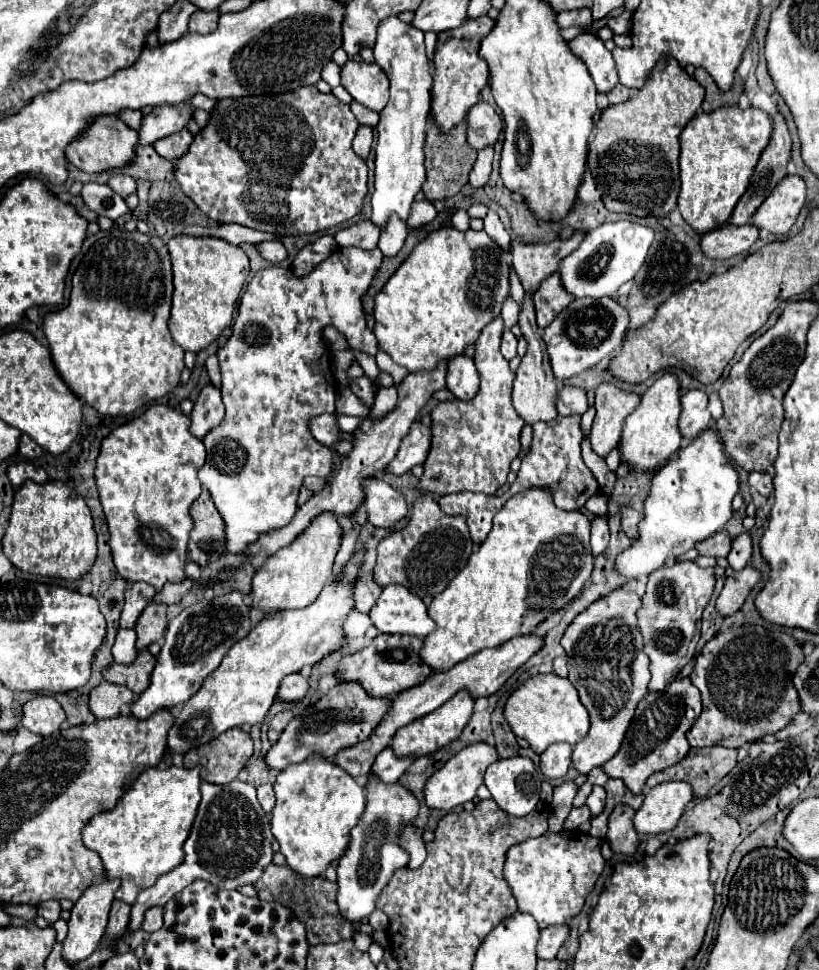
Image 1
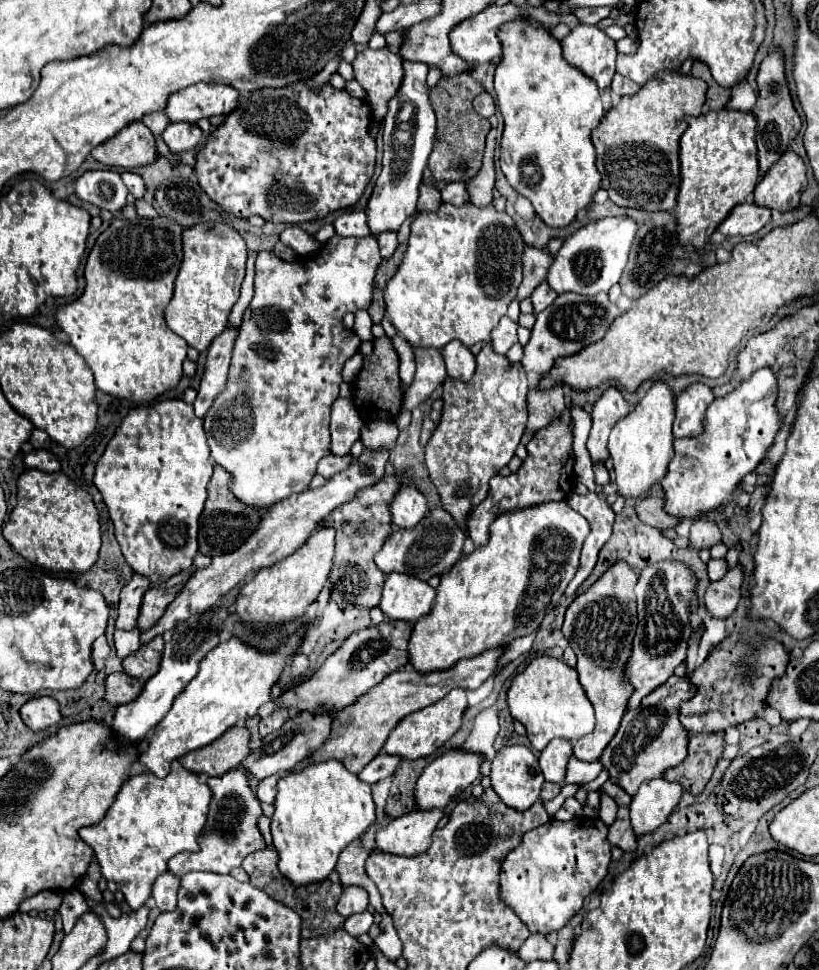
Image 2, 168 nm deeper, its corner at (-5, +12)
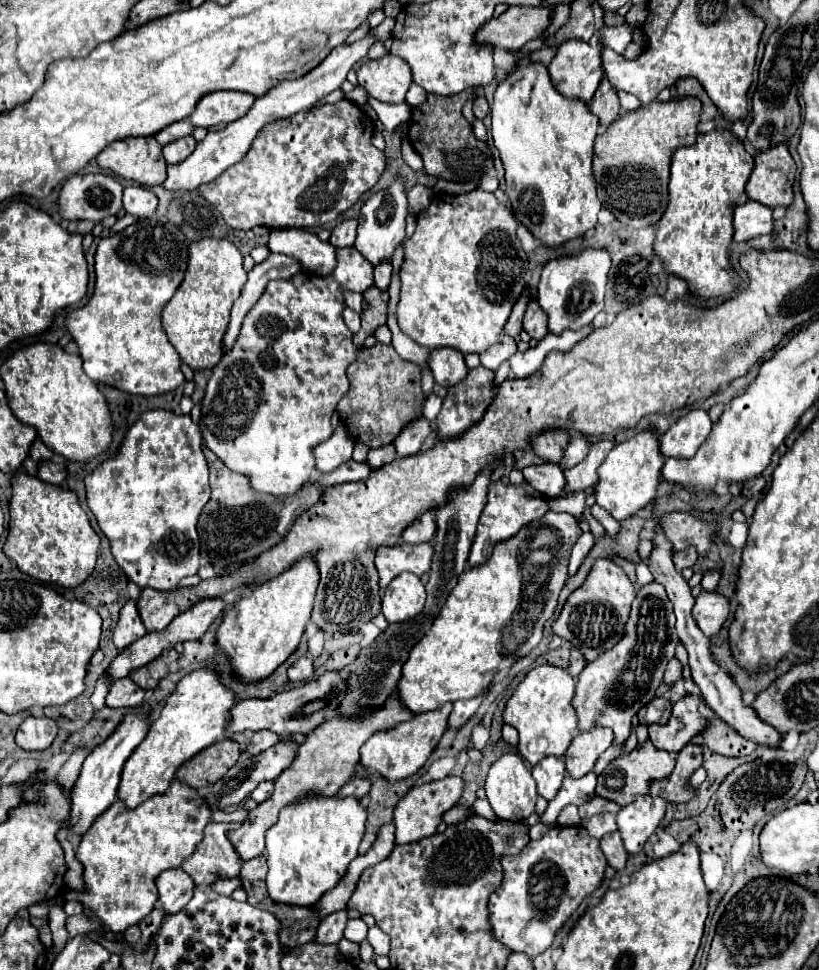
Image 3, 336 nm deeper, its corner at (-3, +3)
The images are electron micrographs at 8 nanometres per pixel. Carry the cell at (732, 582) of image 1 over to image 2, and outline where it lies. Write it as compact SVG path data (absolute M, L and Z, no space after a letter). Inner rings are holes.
M736 565L724 575L724 579L710 583L710 587L704 595L704 601L706 601L706 609L712 617L732 615L732 611L736 609L740 595L742 595L740 593L742 579L744 579L744 567Z

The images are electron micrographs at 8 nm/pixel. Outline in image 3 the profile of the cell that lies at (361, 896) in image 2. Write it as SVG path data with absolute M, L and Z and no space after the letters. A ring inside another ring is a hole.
M340 910L340 912L334 912L326 918L322 918L320 928L316 930L316 942L318 944L338 944L342 940L346 922L348 922L346 910Z

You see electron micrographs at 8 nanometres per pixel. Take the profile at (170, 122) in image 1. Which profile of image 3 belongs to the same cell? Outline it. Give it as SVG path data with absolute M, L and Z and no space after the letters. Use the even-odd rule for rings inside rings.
M210 92L192 112L194 126L210 128L214 124L230 124L242 118L256 102L256 96L246 92Z

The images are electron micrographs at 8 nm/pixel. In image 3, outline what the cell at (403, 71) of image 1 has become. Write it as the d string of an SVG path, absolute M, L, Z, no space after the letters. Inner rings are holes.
M402 180L386 188L384 192L372 194L366 204L360 210L360 220L358 220L358 234L356 234L356 244L354 248L372 264L382 264L384 260L390 260L394 250L400 246L404 240L404 228L406 228L406 214L408 214L408 200L404 192Z

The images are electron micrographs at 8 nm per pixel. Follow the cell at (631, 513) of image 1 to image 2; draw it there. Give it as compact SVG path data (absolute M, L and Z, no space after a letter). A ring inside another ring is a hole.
M644 497L636 503L636 513L638 513L638 519L642 519L642 523L650 525L650 527L656 527L656 529L672 529L676 527L680 521L672 515L668 515L664 509L662 509L662 503L664 499L660 497Z

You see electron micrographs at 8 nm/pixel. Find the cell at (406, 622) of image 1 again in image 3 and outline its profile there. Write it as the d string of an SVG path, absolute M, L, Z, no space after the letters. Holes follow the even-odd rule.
M402 572L384 590L382 614L390 624L404 622L420 614L420 610L424 608L424 600L426 592L422 580L416 578L416 574L412 572Z

